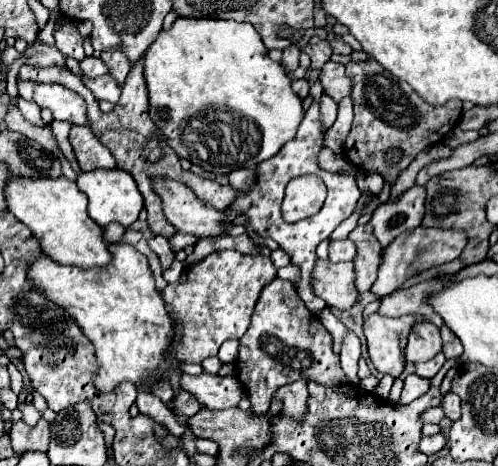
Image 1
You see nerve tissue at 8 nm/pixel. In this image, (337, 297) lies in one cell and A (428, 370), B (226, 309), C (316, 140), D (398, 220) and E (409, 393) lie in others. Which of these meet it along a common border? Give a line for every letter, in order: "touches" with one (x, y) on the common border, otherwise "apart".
A: apart
B: apart
C: touches (312, 286)
D: apart
E: apart

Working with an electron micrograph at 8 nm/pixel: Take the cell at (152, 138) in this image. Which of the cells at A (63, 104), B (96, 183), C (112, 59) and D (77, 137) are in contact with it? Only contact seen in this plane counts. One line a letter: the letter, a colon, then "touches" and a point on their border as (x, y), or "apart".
A: touches (75, 92)
B: touches (135, 183)
C: touches (127, 74)
D: touches (104, 145)

